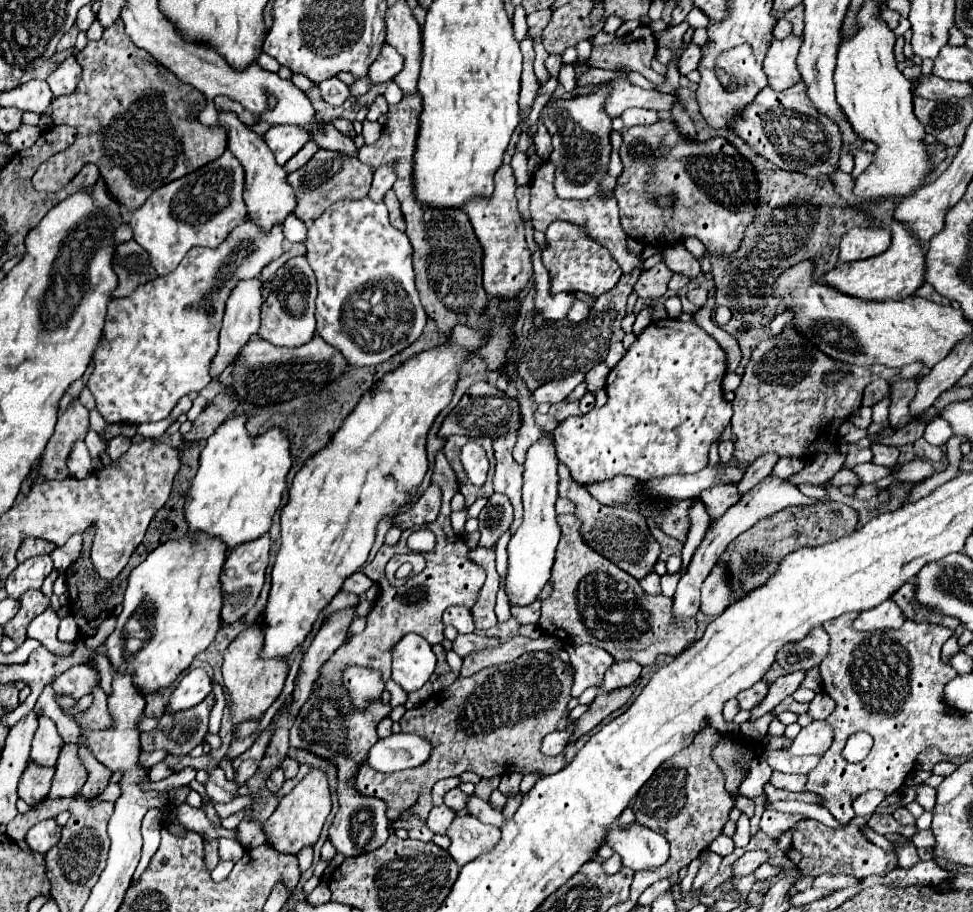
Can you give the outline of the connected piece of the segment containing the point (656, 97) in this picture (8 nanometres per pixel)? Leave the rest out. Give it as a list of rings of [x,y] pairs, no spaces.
[[[615,78],[609,80],[609,84],[611,84],[611,92],[603,104],[609,118],[621,116],[627,108],[647,108],[647,110],[657,110],[667,114],[675,102],[675,94],[643,90],[631,84],[627,78]]]

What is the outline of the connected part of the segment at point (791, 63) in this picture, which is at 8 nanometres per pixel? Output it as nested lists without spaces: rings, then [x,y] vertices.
[[[787,34],[783,40],[773,38],[763,64],[769,76],[769,86],[773,90],[787,90],[801,80],[797,70],[797,54],[801,42],[803,38],[797,34]]]

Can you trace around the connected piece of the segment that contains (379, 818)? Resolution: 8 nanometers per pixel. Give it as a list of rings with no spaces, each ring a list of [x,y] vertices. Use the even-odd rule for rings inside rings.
[[[323,684],[317,686],[309,700],[299,710],[291,726],[291,748],[307,750],[315,756],[321,756],[337,766],[337,798],[339,812],[333,818],[329,828],[329,840],[339,854],[355,856],[371,852],[383,846],[389,838],[389,820],[385,816],[387,804],[379,798],[367,798],[355,788],[355,774],[359,766],[367,760],[371,746],[377,742],[377,724],[391,714],[391,706],[375,700],[369,702],[363,710],[355,710],[349,698],[349,692],[343,684]]]

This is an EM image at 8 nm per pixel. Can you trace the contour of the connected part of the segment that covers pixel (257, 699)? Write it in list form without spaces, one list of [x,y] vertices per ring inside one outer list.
[[[255,624],[253,628],[243,630],[227,648],[223,660],[223,684],[231,696],[231,722],[233,728],[245,720],[261,720],[267,708],[279,698],[285,676],[287,676],[287,662],[275,660],[261,660],[259,650],[263,648],[263,628]]]

